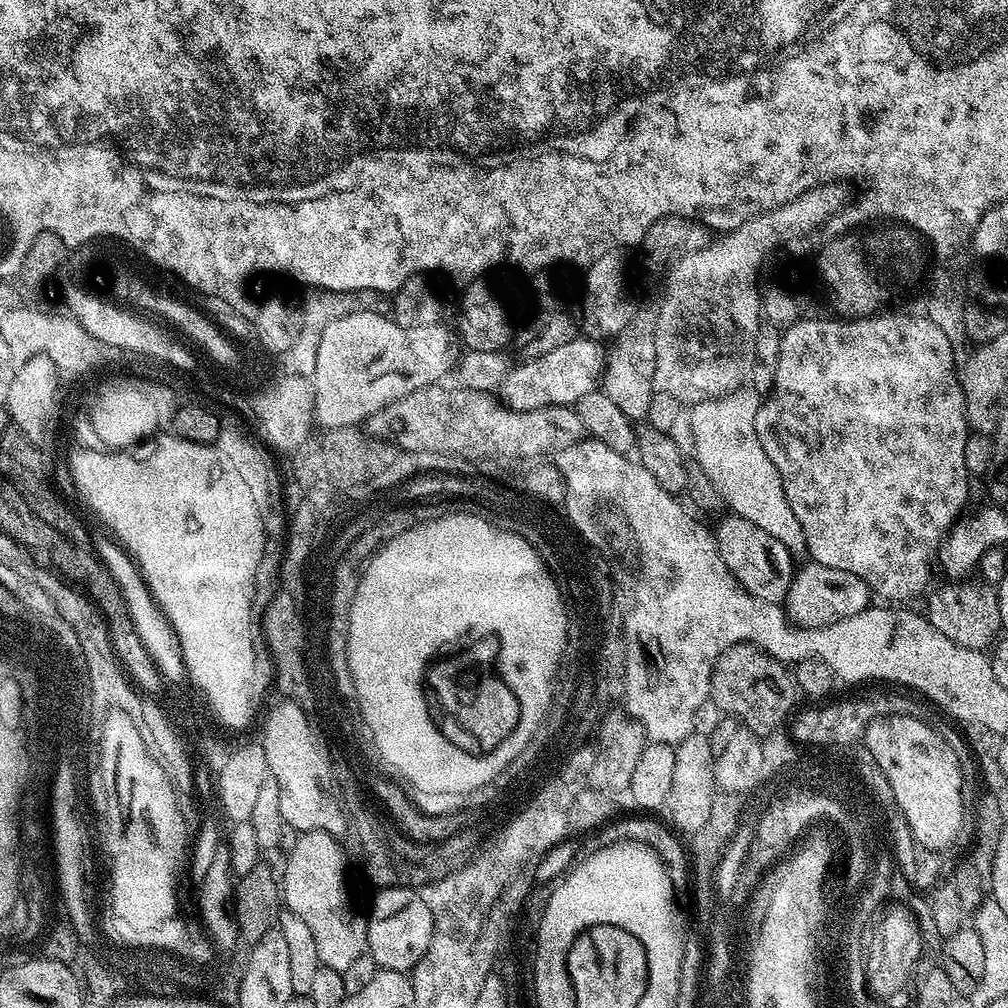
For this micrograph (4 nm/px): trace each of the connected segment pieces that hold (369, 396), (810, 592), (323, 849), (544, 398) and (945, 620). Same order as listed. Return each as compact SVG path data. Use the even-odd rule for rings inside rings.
M352 312L349 316L343 314L337 315L334 322L330 322L330 326L326 326L326 330L322 334L322 342L318 342L318 350L316 351L316 368L312 371L310 383L313 388L313 398L311 402L311 411L316 416L316 420L321 429L327 430L329 428L346 428L352 425L361 425L367 421L369 416L373 416L378 410L385 408L390 402L394 402L398 398L402 398L406 394L410 394L419 388L425 388L428 384L435 384L445 379L444 375L448 371L453 371L454 365L458 360L458 351L456 352L456 344L458 348L458 340L455 335L452 336L443 328L440 322L421 326L418 328L403 328L398 326L395 320L389 318L387 315L379 316L376 312Z
M808 562L805 568L795 569L792 585L788 591L786 612L793 621L811 622L819 626L825 622L833 624L842 618L850 618L873 603L874 593L867 582L850 574L847 570L834 570L834 566L822 566Z
M305 832L295 839L284 864L284 876L282 872L283 903L287 911L298 914L298 918L310 926L321 965L344 972L346 966L365 955L368 946L365 917L356 916L348 901L348 888L344 885L346 853L339 841L325 832Z
M574 338L542 358L517 363L517 368L505 371L504 381L498 389L499 399L514 411L525 412L553 406L575 406L582 394L597 391L606 360L602 348L600 352L594 341L580 339Z
M968 582L944 583L948 584L942 585L941 588L934 589L935 587L933 587L927 593L927 596L929 596L926 615L934 626L934 630L938 630L938 634L946 634L946 638L950 638L950 642L954 642L958 646L984 650L989 646L995 645L998 637L1001 635L1000 631L1002 631L1002 614L1000 613L1000 598L997 589L993 585L983 582L975 582L976 584L964 584Z

